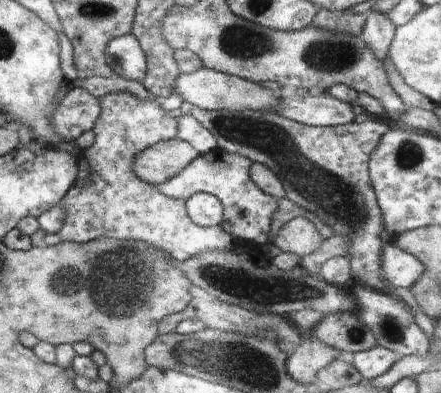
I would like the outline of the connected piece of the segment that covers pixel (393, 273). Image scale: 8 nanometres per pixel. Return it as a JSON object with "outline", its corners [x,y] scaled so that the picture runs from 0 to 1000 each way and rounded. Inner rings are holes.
{"outline":[[[882,608],[866,636],[864,692],[873,712],[896,733],[927,733],[950,702],[959,702],[964,682],[948,654],[932,651],[905,626],[896,626],[893,611]]]}

